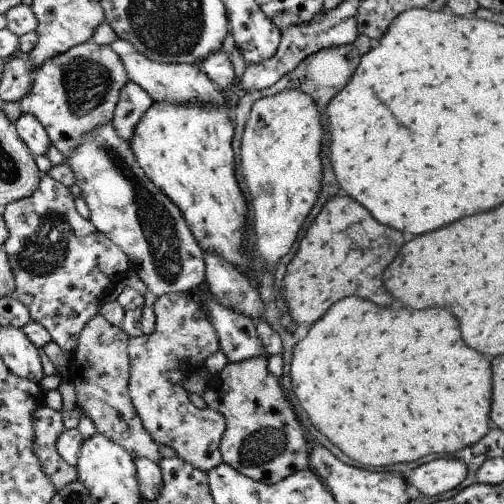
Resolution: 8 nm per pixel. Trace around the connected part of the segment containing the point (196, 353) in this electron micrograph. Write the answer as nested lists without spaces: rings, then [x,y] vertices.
[[[168,292],[157,297],[152,310],[156,316],[154,332],[128,339],[128,394],[156,444],[170,446],[182,460],[207,472],[223,462],[221,445],[227,421],[216,410],[196,408],[182,386],[182,378],[188,372],[201,371],[206,360],[220,350],[216,328],[193,294]]]

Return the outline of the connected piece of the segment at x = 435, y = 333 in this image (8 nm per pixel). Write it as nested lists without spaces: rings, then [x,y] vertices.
[[[344,298],[314,323],[293,351],[291,384],[310,422],[336,448],[362,466],[384,468],[434,454],[454,454],[488,434],[494,373],[482,354],[462,342],[458,320],[444,308],[378,308],[362,298]]]

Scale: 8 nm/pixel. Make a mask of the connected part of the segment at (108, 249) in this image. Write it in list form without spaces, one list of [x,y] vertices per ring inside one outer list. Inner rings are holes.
[[[47,173],[42,174],[42,182],[39,184],[39,187],[36,189],[36,192],[32,196],[27,196],[26,198],[17,200],[12,203],[8,203],[5,208],[2,209],[4,220],[6,221],[8,232],[11,234],[8,236],[8,240],[3,244],[3,249],[7,252],[7,255],[10,257],[11,269],[15,273],[16,280],[16,292],[14,296],[26,305],[28,308],[31,319],[34,322],[38,322],[50,333],[52,341],[56,342],[67,358],[71,359],[72,354],[79,344],[79,336],[82,334],[83,328],[86,326],[90,320],[100,312],[100,308],[103,304],[106,303],[106,294],[105,290],[109,288],[110,284],[118,284],[122,282],[122,278],[126,276],[128,272],[128,255],[120,248],[120,245],[117,245],[115,241],[108,240],[107,236],[104,236],[104,233],[101,233],[99,229],[92,224],[90,219],[84,220],[76,210],[74,210],[74,194],[70,192],[70,187],[58,180],[54,180],[52,176],[48,176]]]

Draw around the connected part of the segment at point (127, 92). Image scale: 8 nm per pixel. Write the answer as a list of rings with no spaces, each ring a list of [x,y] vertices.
[[[128,82],[119,96],[119,104],[112,117],[111,123],[116,129],[116,134],[131,144],[136,124],[140,124],[140,120],[144,118],[148,108],[152,108],[152,104],[154,100],[147,90],[140,88],[136,83]]]

